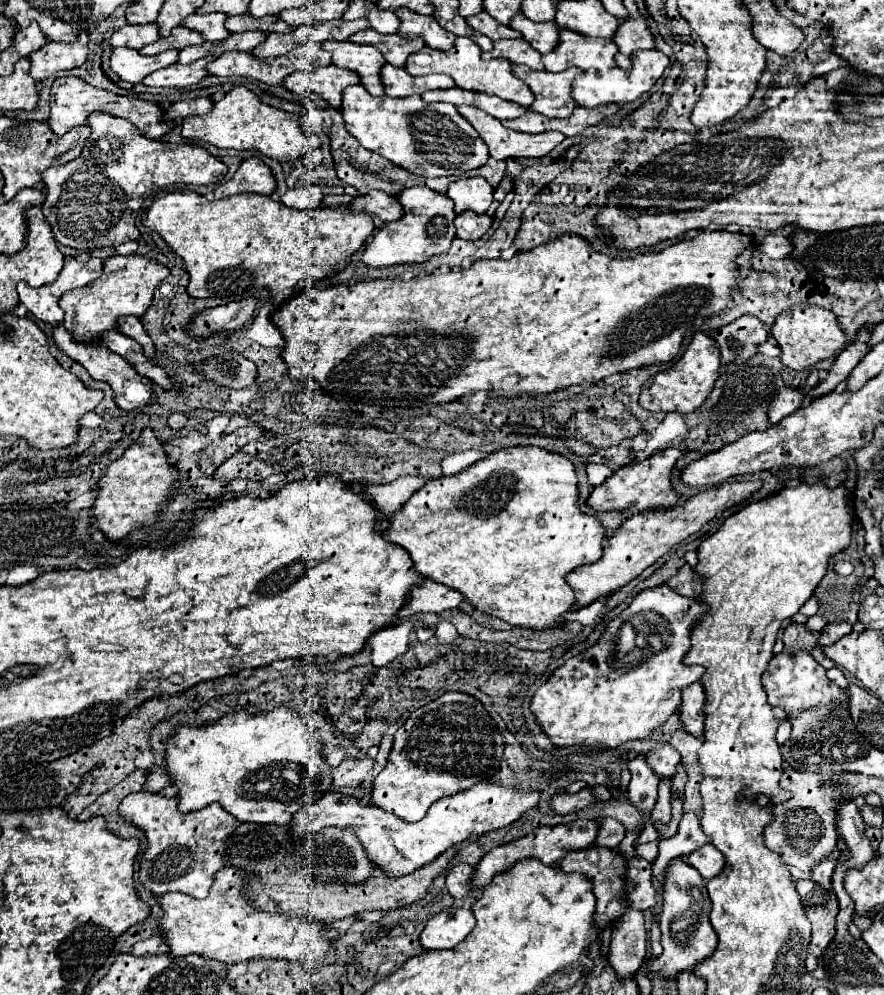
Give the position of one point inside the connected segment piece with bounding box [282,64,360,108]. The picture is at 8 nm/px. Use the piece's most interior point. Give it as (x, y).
(328, 82)

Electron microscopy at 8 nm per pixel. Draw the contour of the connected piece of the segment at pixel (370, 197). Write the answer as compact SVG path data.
M370 190L366 196L358 196L352 200L350 204L352 210L356 212L368 212L378 216L382 222L392 222L392 220L400 220L404 210L400 206L400 202L394 196L384 194L382 190Z

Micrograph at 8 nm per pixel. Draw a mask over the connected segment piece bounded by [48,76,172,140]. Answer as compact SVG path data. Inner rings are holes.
M74 76L58 78L58 80L52 84L52 100L50 100L48 126L50 126L50 130L52 130L54 134L62 136L62 134L66 134L70 128L80 126L80 124L86 124L88 114L92 114L92 112L96 112L96 110L132 122L132 124L140 130L140 134L144 134L146 138L152 138L152 140L160 140L164 134L168 134L168 132L172 130L172 122L164 120L162 110L160 110L154 102L136 100L136 98L132 98L132 96L118 96L118 94L108 92L108 90L98 90L98 88L86 84L86 82L80 80L80 78L74 78Z

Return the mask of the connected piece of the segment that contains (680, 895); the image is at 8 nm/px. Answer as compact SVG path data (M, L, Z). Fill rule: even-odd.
M682 856L670 860L664 878L664 906L660 914L660 930L662 930L662 956L654 960L654 970L662 976L678 976L684 970L692 970L698 962L710 956L716 950L718 936L708 920L712 902L706 892L706 882L684 862Z

